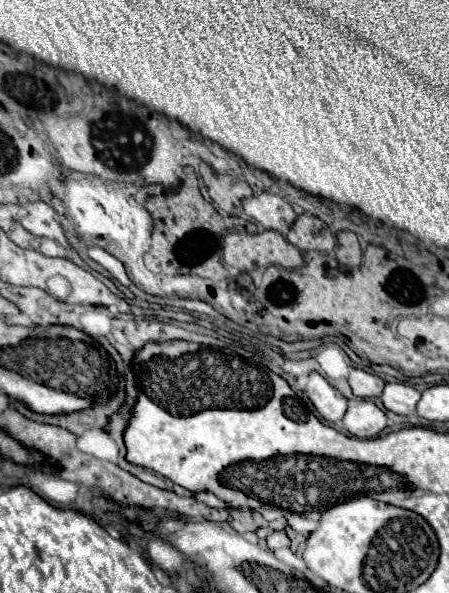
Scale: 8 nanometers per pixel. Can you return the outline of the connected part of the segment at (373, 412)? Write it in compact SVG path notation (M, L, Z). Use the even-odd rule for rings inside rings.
M357 401L349 405L343 417L345 429L359 439L373 439L387 427L387 415L369 401Z

